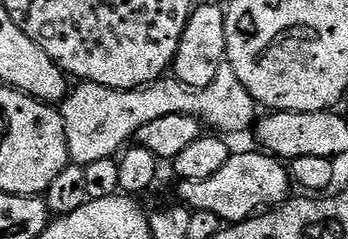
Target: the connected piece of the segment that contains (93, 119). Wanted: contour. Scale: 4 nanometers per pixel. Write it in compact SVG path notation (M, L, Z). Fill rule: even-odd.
M226 62L218 70L218 78L205 88L191 88L175 78L161 78L145 88L118 90L98 86L85 80L77 83L68 95L60 101L58 111L69 149L88 152L99 140L131 141L146 122L154 118L166 118L166 114L186 114L200 121L205 129L216 134L244 132L253 127L258 119L256 99L238 82L238 74ZM77 87L77 88L76 88Z

